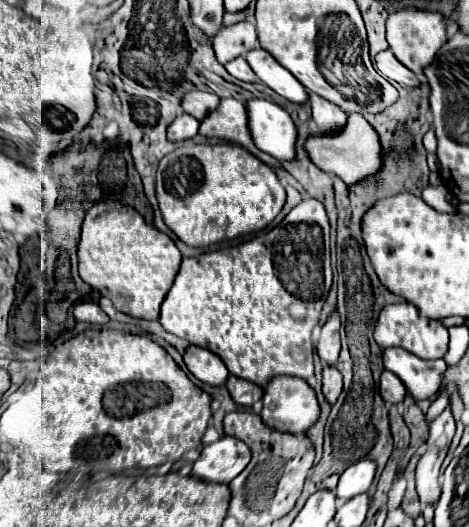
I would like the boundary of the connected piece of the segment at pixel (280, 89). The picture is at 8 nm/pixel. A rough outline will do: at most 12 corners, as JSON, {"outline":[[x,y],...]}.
{"outline":[[255,47],[249,67],[275,93],[293,103],[307,101],[307,89],[285,67]]}

